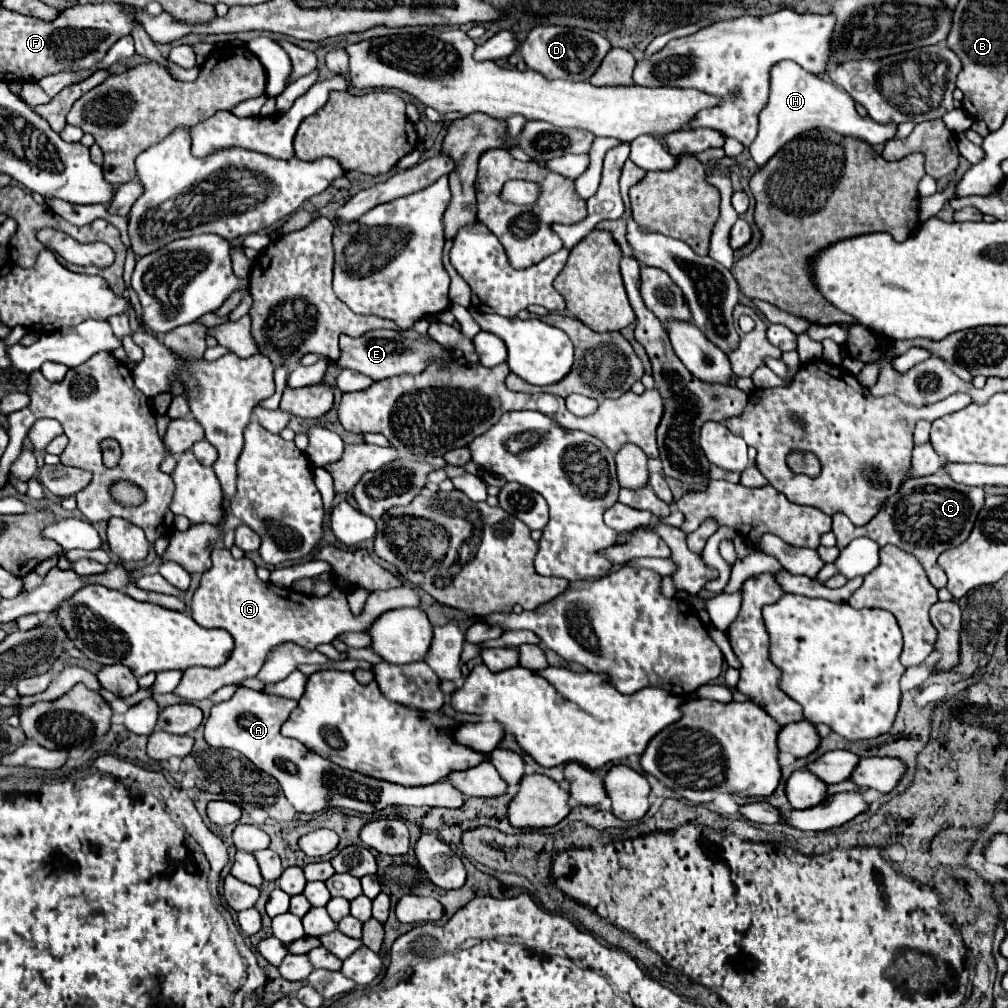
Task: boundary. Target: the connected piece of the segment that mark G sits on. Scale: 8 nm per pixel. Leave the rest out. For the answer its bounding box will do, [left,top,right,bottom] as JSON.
[174,547,418,701]

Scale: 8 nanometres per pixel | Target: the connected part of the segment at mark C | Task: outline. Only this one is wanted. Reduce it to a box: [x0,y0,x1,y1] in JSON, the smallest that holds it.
[832,475,984,589]

